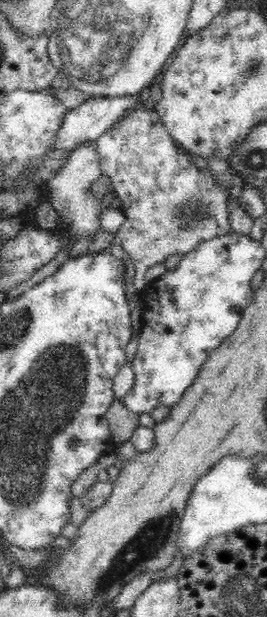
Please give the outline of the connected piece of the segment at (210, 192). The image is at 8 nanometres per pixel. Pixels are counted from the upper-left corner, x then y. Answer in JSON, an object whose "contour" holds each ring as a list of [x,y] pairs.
{"contour":[[[138,106],[122,118],[117,125],[108,130],[95,142],[95,149],[100,157],[100,168],[109,176],[113,192],[117,194],[116,204],[126,220],[116,232],[116,238],[128,253],[135,266],[133,284],[141,292],[146,280],[144,273],[148,268],[166,262],[170,256],[184,256],[196,250],[200,244],[233,232],[228,215],[231,211],[231,199],[228,187],[222,185],[209,165],[178,150],[176,142],[167,132],[164,121],[156,111],[147,112]]]}

